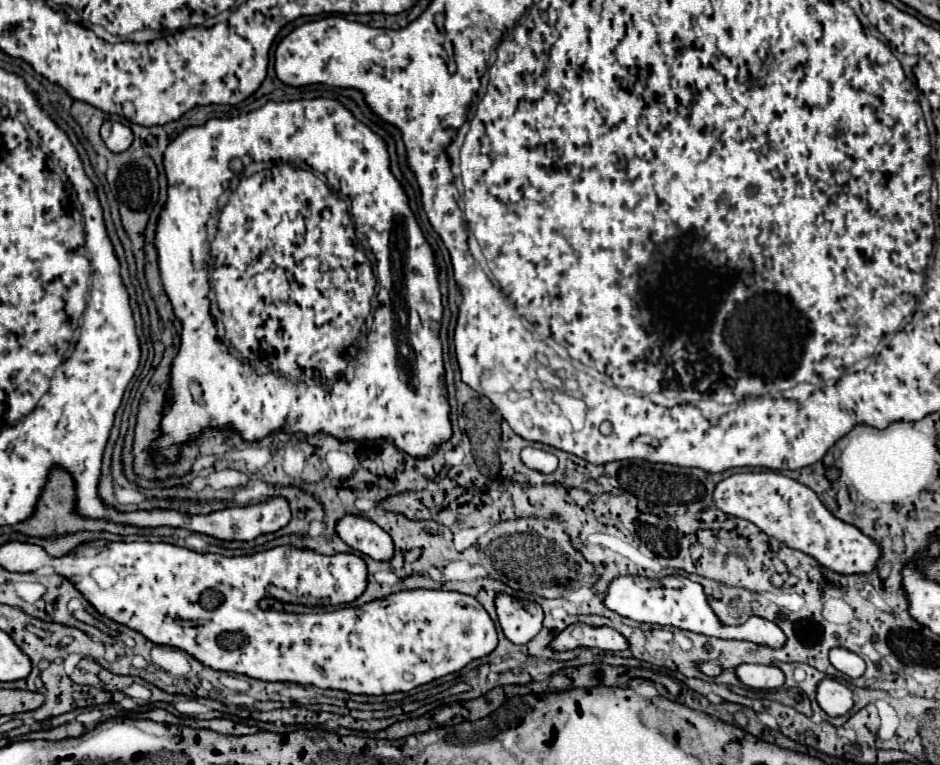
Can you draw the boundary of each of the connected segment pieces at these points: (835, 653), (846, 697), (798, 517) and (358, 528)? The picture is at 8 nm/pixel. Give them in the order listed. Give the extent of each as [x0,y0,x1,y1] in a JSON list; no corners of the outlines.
[[830,648,866,678],[816,678,852,716],[714,472,880,574],[336,516,392,560]]

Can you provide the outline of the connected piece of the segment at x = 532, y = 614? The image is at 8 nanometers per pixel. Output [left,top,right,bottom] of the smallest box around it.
[494,592,542,644]

